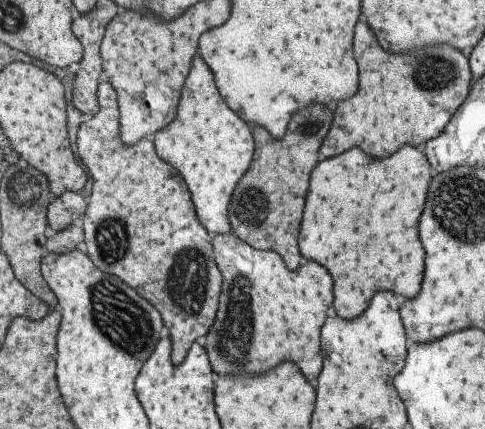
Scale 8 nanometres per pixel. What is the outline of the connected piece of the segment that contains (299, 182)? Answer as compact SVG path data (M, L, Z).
M308 104L300 108L292 114L284 138L274 142L274 146L256 146L254 132L252 162L228 200L230 233L254 249L277 252L288 270L294 270L300 262L296 240L304 202L302 198L308 186L310 170L318 160L320 142L328 132L330 116L330 110L320 104Z

